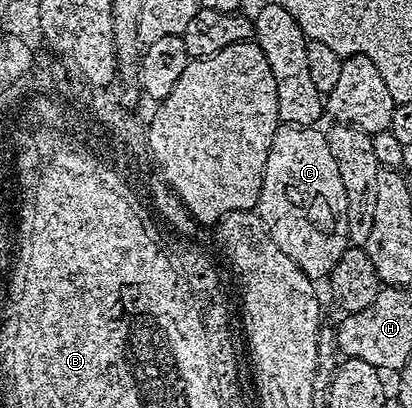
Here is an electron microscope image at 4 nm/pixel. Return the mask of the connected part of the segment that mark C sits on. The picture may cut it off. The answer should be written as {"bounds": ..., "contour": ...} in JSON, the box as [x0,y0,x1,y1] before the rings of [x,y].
{"bounds":[256,124,350,279],"contour":[[[278,124],[277,130],[275,131],[275,139],[267,157],[267,167],[263,175],[261,194],[257,200],[256,207],[256,212],[260,213],[261,222],[267,227],[271,239],[275,239],[275,243],[279,243],[279,251],[284,251],[310,279],[318,279],[317,277],[321,277],[321,279],[328,278],[329,272],[343,259],[346,249],[350,248],[349,232],[347,231],[347,191],[343,187],[342,177],[339,176],[339,163],[335,163],[335,155],[331,155],[329,138],[324,132],[320,133],[319,130],[320,128],[310,127],[308,125]]]}

